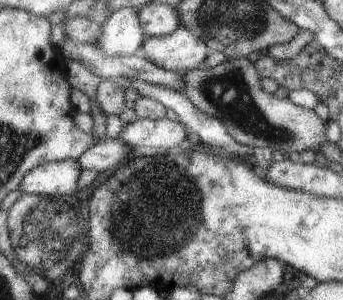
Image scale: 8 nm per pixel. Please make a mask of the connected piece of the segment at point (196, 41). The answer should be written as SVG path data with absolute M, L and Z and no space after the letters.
M179 27L173 34L147 39L140 54L158 67L180 75L202 66L210 53L211 49L201 35Z

